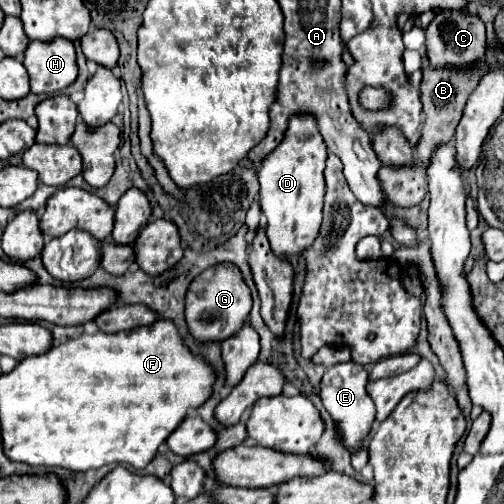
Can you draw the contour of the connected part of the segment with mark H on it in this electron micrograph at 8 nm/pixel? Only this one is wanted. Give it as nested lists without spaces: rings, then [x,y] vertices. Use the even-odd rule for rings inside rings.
[[[32,40],[24,52],[24,66],[28,68],[34,94],[60,92],[78,76],[76,52],[70,40],[52,40],[52,44]]]

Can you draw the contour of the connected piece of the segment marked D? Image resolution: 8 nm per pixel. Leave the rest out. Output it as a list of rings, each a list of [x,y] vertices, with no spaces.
[[[296,112],[288,118],[288,128],[284,140],[260,162],[258,180],[260,180],[260,208],[266,216],[266,234],[276,256],[292,258],[294,254],[310,246],[322,224],[322,198],[324,198],[324,162],[326,162],[326,144],[316,128],[316,116],[312,112]]]

